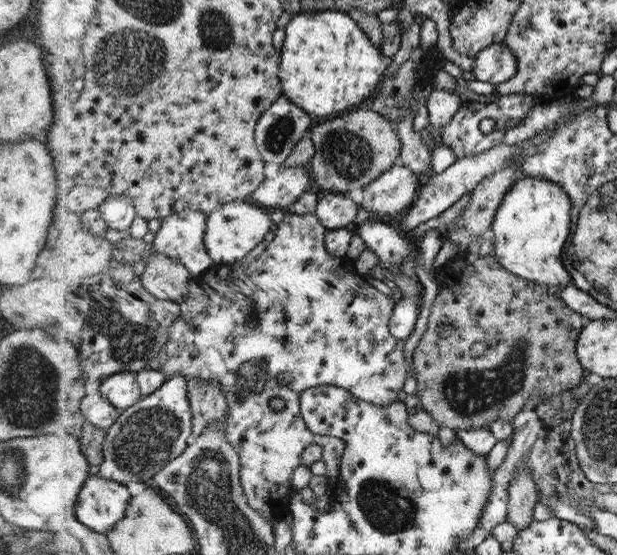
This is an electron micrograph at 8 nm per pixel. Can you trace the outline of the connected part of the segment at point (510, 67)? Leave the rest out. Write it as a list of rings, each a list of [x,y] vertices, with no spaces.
[[[504,43],[489,45],[488,48],[484,48],[481,52],[478,52],[473,59],[472,73],[478,81],[489,81],[495,86],[498,86],[510,78],[515,77],[517,74],[517,56]]]

